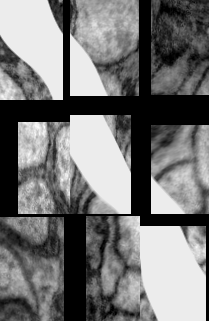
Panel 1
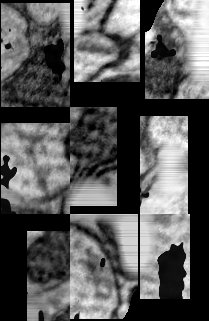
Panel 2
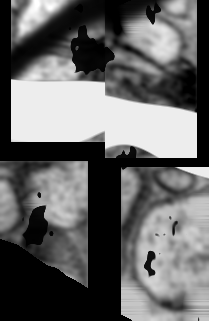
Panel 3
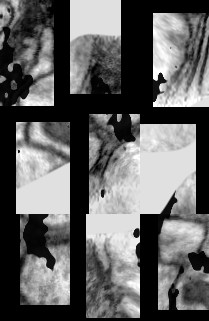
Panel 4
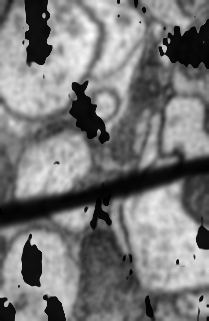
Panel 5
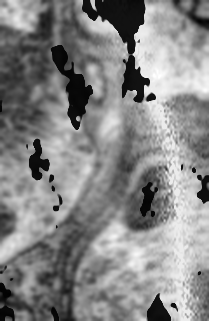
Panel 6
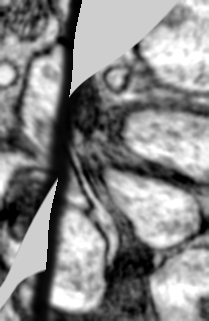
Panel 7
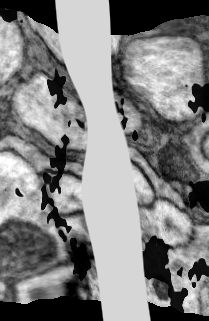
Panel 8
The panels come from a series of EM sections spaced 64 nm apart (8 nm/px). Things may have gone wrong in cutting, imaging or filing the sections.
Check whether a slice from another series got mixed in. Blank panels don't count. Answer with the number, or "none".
6

